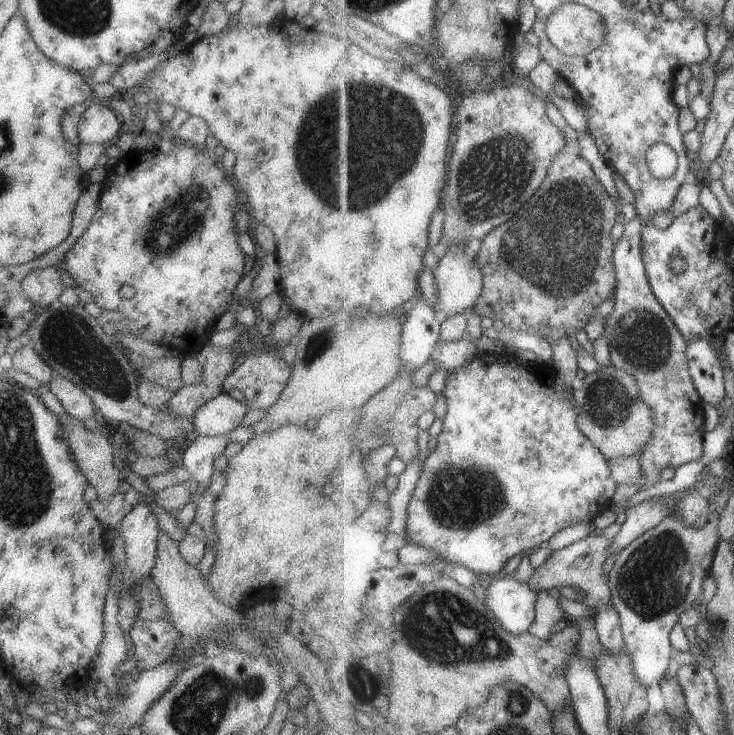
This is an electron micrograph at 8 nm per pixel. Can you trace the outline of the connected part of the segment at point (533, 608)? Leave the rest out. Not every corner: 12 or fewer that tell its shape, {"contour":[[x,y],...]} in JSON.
{"contour":[[507,576],[486,591],[487,605],[514,634],[530,630],[539,593]]}

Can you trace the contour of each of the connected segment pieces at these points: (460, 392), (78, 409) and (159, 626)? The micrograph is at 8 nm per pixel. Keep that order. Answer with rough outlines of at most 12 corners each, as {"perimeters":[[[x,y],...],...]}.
{"perimeters":[[[554,366],[450,372],[410,544],[498,574],[620,484]],[[54,373],[51,392],[72,418],[96,414],[92,398],[72,380]],[[136,619],[127,635],[135,674],[170,659],[181,638],[168,620]]]}

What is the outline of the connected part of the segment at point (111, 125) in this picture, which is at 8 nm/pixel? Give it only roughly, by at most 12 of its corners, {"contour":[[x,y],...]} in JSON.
{"contour":[[104,102],[78,121],[81,143],[106,143],[124,131],[121,117]]}

